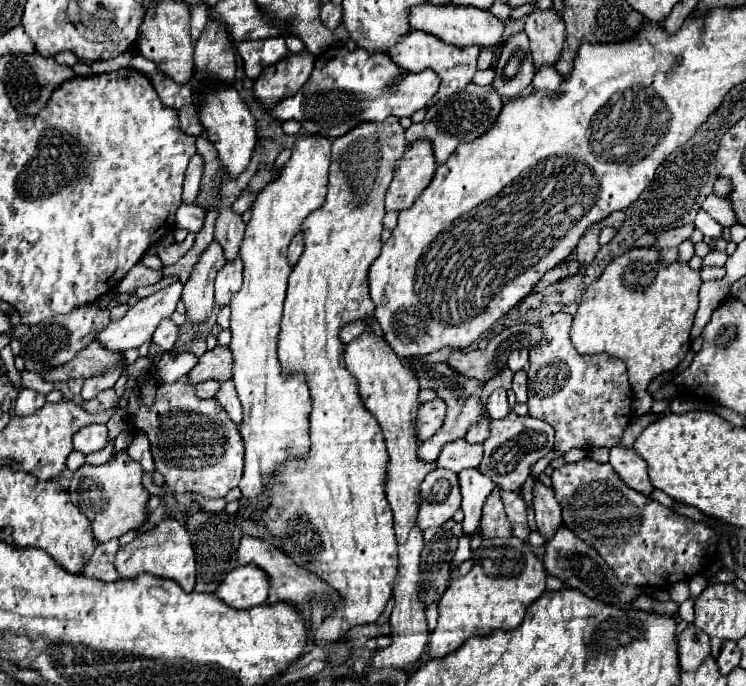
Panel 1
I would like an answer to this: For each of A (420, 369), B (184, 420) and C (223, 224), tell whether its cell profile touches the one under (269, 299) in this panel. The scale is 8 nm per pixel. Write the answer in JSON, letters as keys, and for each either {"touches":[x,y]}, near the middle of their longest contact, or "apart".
{"A":"apart","B":{"touches":[244,455]},"C":{"touches":[242,241]}}

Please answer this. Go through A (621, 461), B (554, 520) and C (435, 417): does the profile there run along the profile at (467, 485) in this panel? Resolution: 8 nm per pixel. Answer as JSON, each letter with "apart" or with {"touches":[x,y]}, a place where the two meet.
{"A":"apart","B":"apart","C":"apart"}

